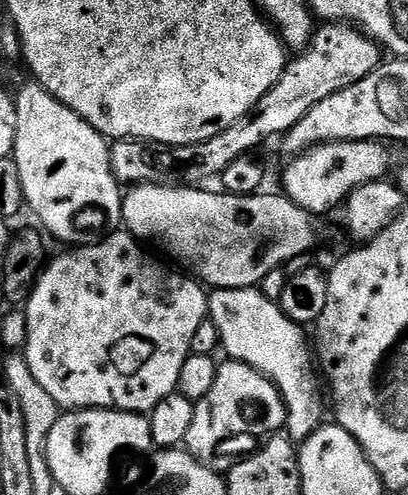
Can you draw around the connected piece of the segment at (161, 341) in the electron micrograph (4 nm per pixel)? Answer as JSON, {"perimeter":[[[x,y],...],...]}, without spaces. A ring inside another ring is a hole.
{"perimeter":[[[127,232],[109,234],[92,246],[77,246],[69,249],[69,254],[60,254],[52,263],[49,261],[43,267],[40,279],[28,298],[28,306],[23,307],[26,316],[26,340],[22,353],[28,362],[30,372],[34,372],[34,380],[54,396],[54,400],[65,411],[73,410],[130,410],[133,412],[151,412],[166,396],[177,393],[178,376],[182,376],[182,364],[186,364],[188,355],[192,353],[194,332],[198,332],[198,324],[202,324],[209,317],[208,299],[205,287],[195,277],[187,273],[175,274],[167,270],[160,262],[155,262],[144,250],[145,247]]]}

